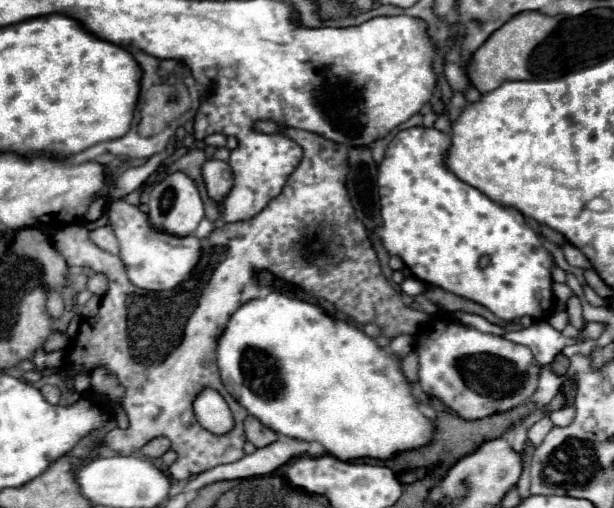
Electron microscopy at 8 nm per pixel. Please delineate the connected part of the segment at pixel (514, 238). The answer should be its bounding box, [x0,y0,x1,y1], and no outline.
[376,126,554,320]

